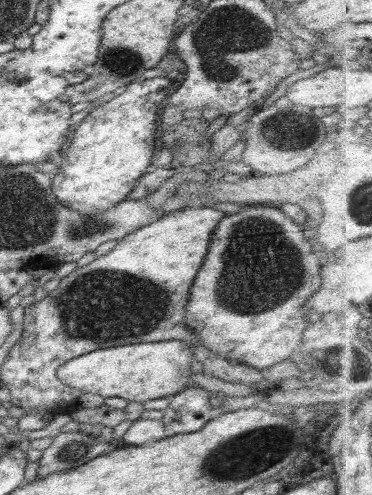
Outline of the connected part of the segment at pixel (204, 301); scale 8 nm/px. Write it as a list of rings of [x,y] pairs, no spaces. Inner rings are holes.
[[[245,205],[237,214],[222,218],[215,229],[186,306],[186,328],[190,326],[196,332],[197,342],[214,355],[238,360],[260,370],[265,371],[277,362],[290,359],[293,351],[300,347],[306,326],[310,328],[315,323],[310,316],[312,322],[308,324],[304,308],[300,306],[322,287],[322,259],[323,252],[312,240],[311,233],[293,222],[278,206]]]

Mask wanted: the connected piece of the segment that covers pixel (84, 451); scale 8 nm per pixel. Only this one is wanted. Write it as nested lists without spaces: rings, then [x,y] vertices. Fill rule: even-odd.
[[[83,431],[62,432],[59,435],[53,437],[52,444],[43,450],[43,455],[40,461],[40,468],[38,469],[37,478],[44,478],[54,472],[62,472],[70,470],[72,468],[78,468],[81,464],[90,462],[93,458],[96,458],[104,452],[110,444],[115,445],[114,440],[103,439],[101,436],[92,436]]]

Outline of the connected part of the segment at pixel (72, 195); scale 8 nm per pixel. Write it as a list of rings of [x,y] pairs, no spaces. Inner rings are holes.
[[[156,76],[150,79],[142,78],[127,84],[121,91],[112,96],[108,102],[95,107],[84,118],[79,127],[72,132],[70,144],[62,155],[62,164],[58,172],[52,175],[52,193],[54,197],[67,208],[78,210],[87,216],[109,210],[118,205],[121,200],[129,197],[131,190],[139,185],[138,178],[151,169],[151,161],[156,139],[156,114],[164,100],[168,100],[168,92],[172,80]]]

